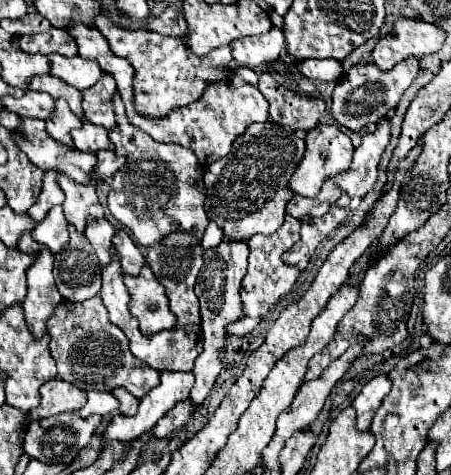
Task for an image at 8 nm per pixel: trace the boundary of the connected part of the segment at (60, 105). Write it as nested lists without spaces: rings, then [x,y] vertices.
[[[57,99],[55,101],[55,113],[45,123],[47,123],[49,137],[59,141],[61,145],[75,149],[71,145],[71,129],[77,129],[79,125],[83,125],[83,121],[79,117],[75,117],[75,113],[71,113],[71,109],[67,107],[67,101]]]

